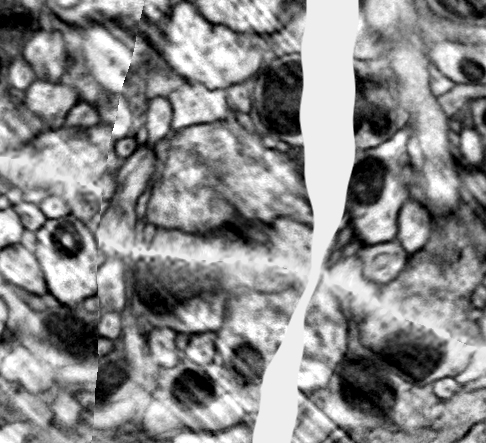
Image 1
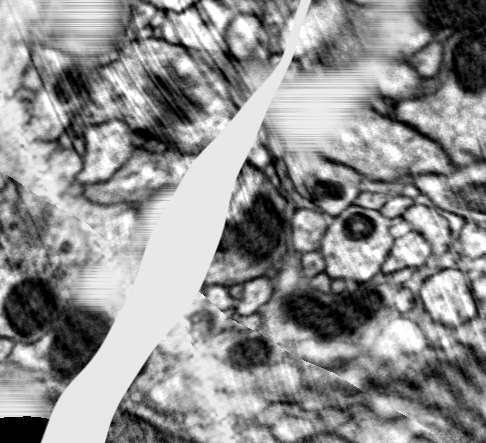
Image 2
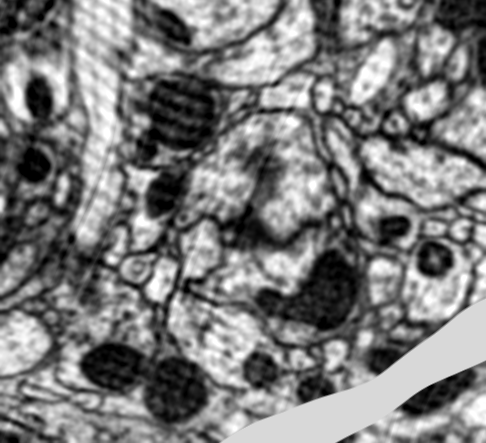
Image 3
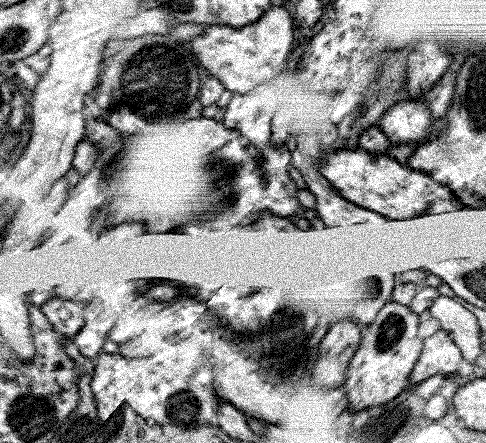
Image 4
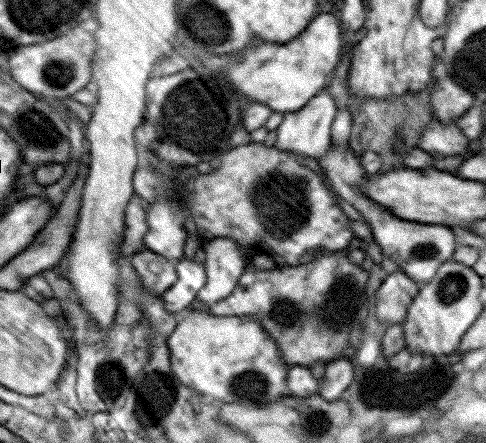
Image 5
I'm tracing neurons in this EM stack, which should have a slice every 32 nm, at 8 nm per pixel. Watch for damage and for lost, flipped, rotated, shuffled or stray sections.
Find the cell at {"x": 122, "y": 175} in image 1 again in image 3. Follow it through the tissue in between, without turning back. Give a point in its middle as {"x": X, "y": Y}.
{"x": 394, "y": 221}

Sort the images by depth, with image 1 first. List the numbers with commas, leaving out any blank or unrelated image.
1, 3, 2, 4, 5

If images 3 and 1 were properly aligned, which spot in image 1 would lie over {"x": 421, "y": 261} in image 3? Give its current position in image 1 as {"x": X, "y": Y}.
{"x": 79, "y": 238}

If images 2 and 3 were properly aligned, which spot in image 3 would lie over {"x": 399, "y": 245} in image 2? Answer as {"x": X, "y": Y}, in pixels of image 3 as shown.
{"x": 479, "y": 271}

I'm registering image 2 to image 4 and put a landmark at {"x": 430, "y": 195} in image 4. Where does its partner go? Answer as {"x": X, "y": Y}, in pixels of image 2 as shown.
{"x": 415, "y": 151}

